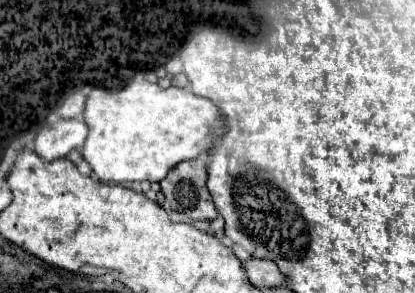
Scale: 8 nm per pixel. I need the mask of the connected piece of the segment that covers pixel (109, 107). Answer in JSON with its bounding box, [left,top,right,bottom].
[82,80,224,182]

